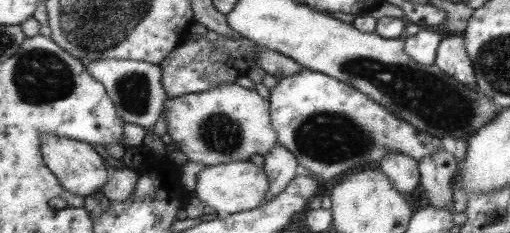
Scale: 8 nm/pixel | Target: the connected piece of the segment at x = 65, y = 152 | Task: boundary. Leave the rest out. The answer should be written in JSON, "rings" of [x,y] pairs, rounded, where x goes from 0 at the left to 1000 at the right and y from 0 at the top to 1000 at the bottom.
{"rings":[[[84,571],[76,588],[76,652],[84,708],[108,751],[114,785],[139,833],[165,841],[198,824],[196,807],[218,755],[216,730],[206,721],[204,687],[182,648],[176,618],[147,597],[118,588],[104,571]]]}

